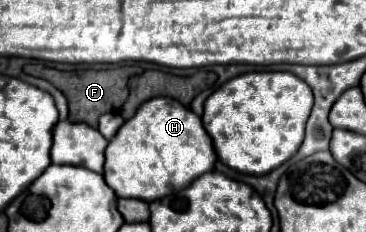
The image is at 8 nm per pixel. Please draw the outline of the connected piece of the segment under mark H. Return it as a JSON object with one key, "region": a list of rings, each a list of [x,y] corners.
{"region":[[[154,97],[144,101],[132,119],[128,119],[106,147],[104,181],[118,197],[134,197],[142,201],[162,199],[174,191],[188,187],[198,175],[212,171],[216,153],[210,135],[202,127],[200,117],[170,97]]]}

